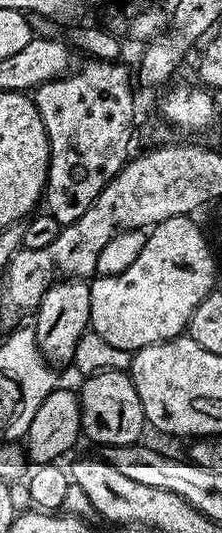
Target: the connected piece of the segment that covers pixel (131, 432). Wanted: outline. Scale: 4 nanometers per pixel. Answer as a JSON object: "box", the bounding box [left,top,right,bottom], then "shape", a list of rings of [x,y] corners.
{"box":[79,371,147,447],"shape":[[[98,371],[84,380],[86,383],[79,388],[81,405],[81,430],[84,438],[94,439],[97,445],[114,447],[138,442],[142,438],[141,430],[146,430],[147,420],[145,410],[139,401],[139,393],[135,389],[132,378],[124,371]]]}

